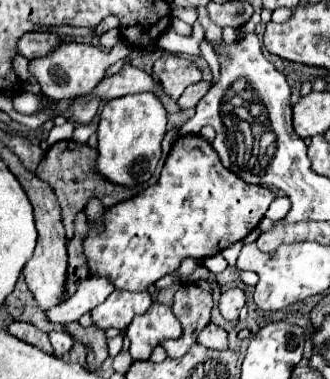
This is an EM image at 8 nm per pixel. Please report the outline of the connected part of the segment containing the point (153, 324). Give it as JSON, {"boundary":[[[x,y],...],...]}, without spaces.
{"boundary":[[[151,304],[151,308],[143,316],[135,316],[127,328],[127,336],[131,340],[131,358],[147,360],[151,350],[165,338],[179,338],[181,324],[175,318],[171,306]]]}

